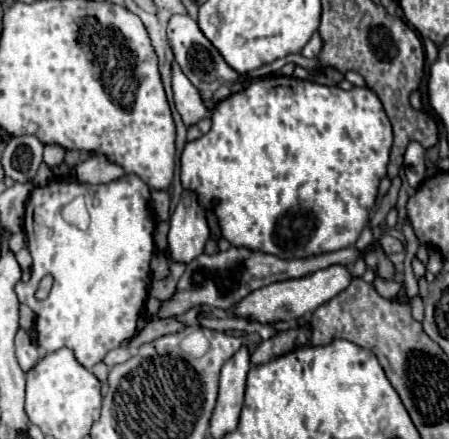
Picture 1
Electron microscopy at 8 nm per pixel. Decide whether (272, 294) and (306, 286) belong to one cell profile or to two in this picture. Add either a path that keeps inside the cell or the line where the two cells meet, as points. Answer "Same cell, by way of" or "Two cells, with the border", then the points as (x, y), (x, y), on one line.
Same cell, by way of (280, 288)

